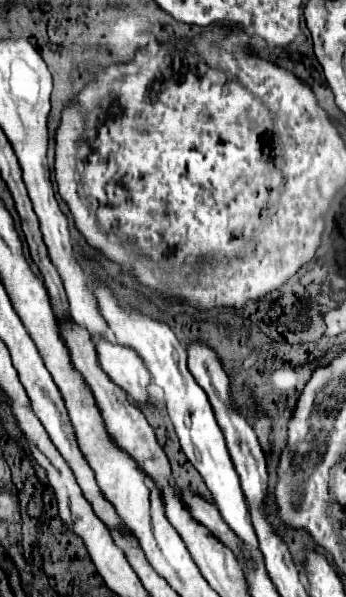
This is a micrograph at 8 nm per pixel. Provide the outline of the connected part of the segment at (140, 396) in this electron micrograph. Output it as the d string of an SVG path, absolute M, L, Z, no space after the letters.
M96 338L98 364L110 376L114 384L118 384L132 402L144 404L148 400L146 386L150 382L150 372L140 360L140 356L126 346L110 342L108 338Z

